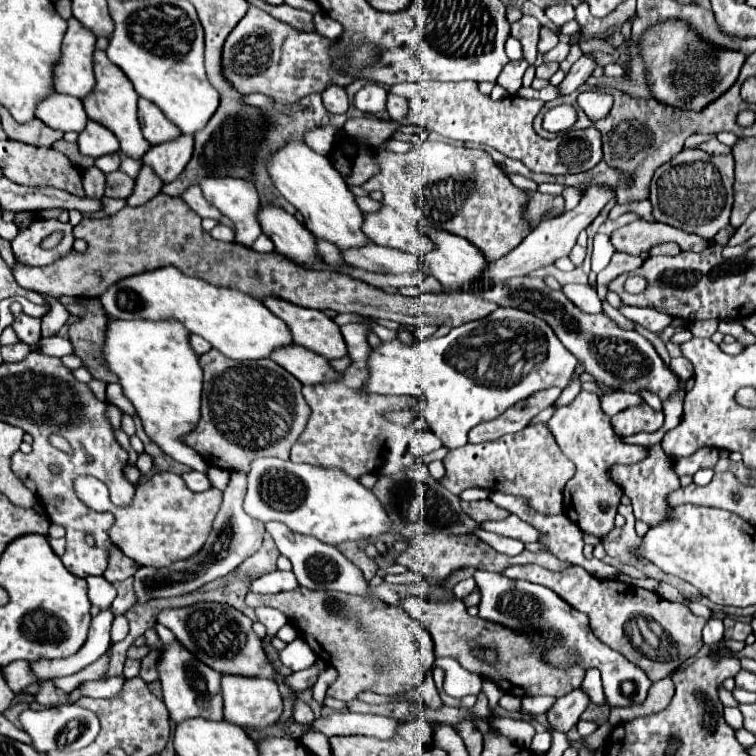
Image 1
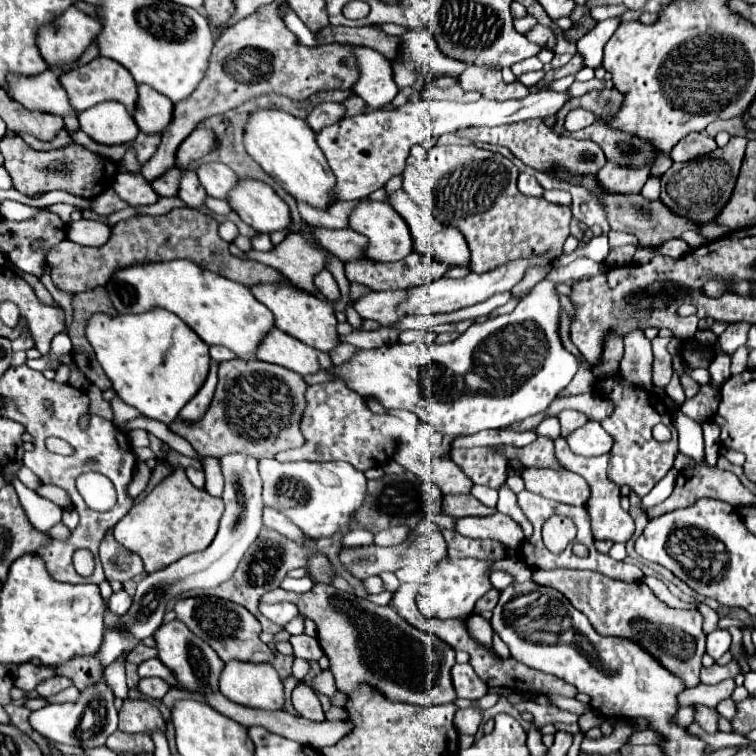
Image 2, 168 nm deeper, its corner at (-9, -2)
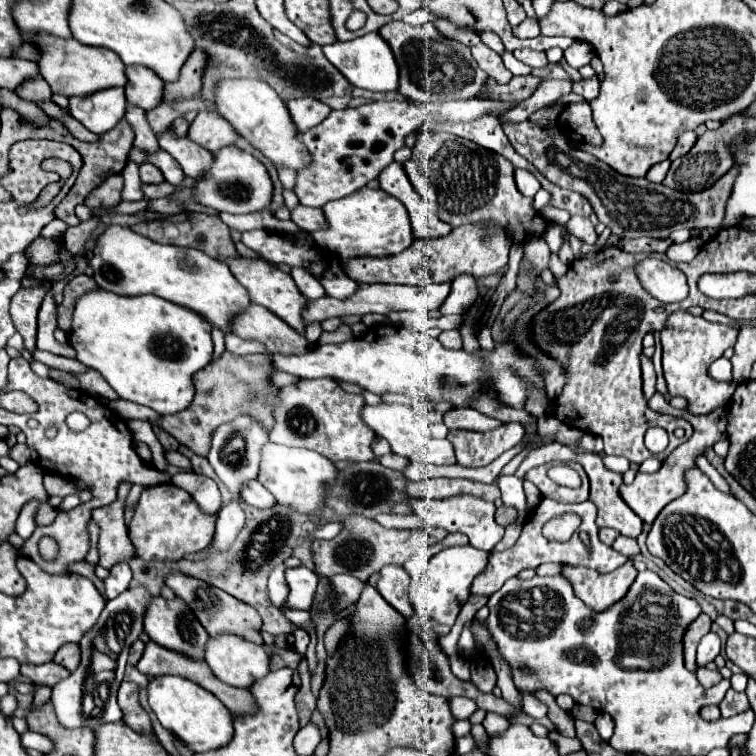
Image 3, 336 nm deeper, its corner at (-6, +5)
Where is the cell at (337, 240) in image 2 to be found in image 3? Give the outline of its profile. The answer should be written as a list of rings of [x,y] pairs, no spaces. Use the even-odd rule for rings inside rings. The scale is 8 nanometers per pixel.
[[[299,204],[291,210],[291,220],[305,232],[315,232],[319,228],[325,228],[325,216],[321,208],[307,208]]]

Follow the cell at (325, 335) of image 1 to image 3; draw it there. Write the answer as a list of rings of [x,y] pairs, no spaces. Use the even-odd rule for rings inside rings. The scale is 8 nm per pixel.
[[[237,256],[237,258],[227,258],[225,260],[231,274],[239,280],[239,284],[247,290],[251,302],[255,304],[261,304],[265,306],[267,310],[271,310],[273,314],[277,314],[281,320],[285,320],[291,328],[295,328],[297,332],[303,332],[303,320],[299,320],[299,312],[303,308],[303,304],[307,304],[307,300],[303,298],[303,294],[297,290],[293,278],[285,272],[281,272],[277,266],[273,264],[267,264],[265,260],[259,260],[259,258],[243,258],[243,256]]]

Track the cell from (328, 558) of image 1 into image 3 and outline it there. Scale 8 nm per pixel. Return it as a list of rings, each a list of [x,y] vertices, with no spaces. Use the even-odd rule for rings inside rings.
[[[249,480],[247,484],[243,484],[241,488],[241,498],[257,508],[271,508],[275,504],[275,498],[271,496],[271,492],[267,492],[257,480]]]

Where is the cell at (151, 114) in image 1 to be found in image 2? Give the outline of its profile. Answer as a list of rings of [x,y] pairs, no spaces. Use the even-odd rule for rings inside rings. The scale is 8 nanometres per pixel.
[[[138,87],[138,103],[134,121],[140,127],[140,131],[148,135],[160,135],[170,125],[174,117],[174,103],[154,91],[152,87]]]

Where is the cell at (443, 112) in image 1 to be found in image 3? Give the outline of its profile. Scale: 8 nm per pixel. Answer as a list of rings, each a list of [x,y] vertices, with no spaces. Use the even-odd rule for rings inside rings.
[[[479,42],[477,46],[471,48],[479,68],[483,68],[489,76],[493,76],[495,80],[511,80],[511,72],[503,66],[501,62],[501,56],[497,52],[493,52],[489,46],[485,46],[483,42]]]

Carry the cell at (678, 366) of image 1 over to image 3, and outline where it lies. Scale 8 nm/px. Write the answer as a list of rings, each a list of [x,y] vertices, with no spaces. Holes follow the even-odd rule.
[[[671,312],[667,316],[665,328],[661,330],[662,368],[669,394],[685,398],[689,402],[687,410],[691,414],[707,414],[725,406],[737,390],[739,384],[735,380],[717,382],[709,376],[709,366],[722,357],[728,348],[734,347],[735,340],[737,330],[729,326],[711,324],[705,318],[695,318],[687,312]]]

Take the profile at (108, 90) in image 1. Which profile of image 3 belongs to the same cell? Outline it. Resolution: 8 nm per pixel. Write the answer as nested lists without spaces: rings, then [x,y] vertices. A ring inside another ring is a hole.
[[[21,32],[21,36],[23,36],[23,42],[29,42],[39,52],[39,60],[37,60],[39,74],[49,82],[55,94],[65,94],[67,98],[87,96],[97,90],[123,86],[127,82],[125,64],[109,48],[91,48],[75,42],[73,38],[49,36],[45,32],[37,32],[37,34]]]

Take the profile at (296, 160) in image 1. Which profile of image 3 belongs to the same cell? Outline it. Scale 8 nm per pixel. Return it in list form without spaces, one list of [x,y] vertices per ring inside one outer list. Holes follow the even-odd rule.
[[[227,78],[221,80],[215,88],[215,106],[217,112],[233,124],[233,128],[257,150],[261,150],[275,166],[287,166],[293,170],[303,168],[309,156],[303,148],[301,138],[297,138],[295,124],[291,124],[291,116],[287,112],[285,102],[277,96],[277,92],[263,80],[253,78]]]

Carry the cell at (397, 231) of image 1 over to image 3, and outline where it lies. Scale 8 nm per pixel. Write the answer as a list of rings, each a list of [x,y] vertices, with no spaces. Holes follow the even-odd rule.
[[[363,186],[347,198],[327,202],[323,212],[327,228],[311,232],[311,238],[315,244],[339,256],[341,260],[357,256],[391,256],[403,252],[413,242],[413,230],[405,206],[383,190],[371,190]]]

